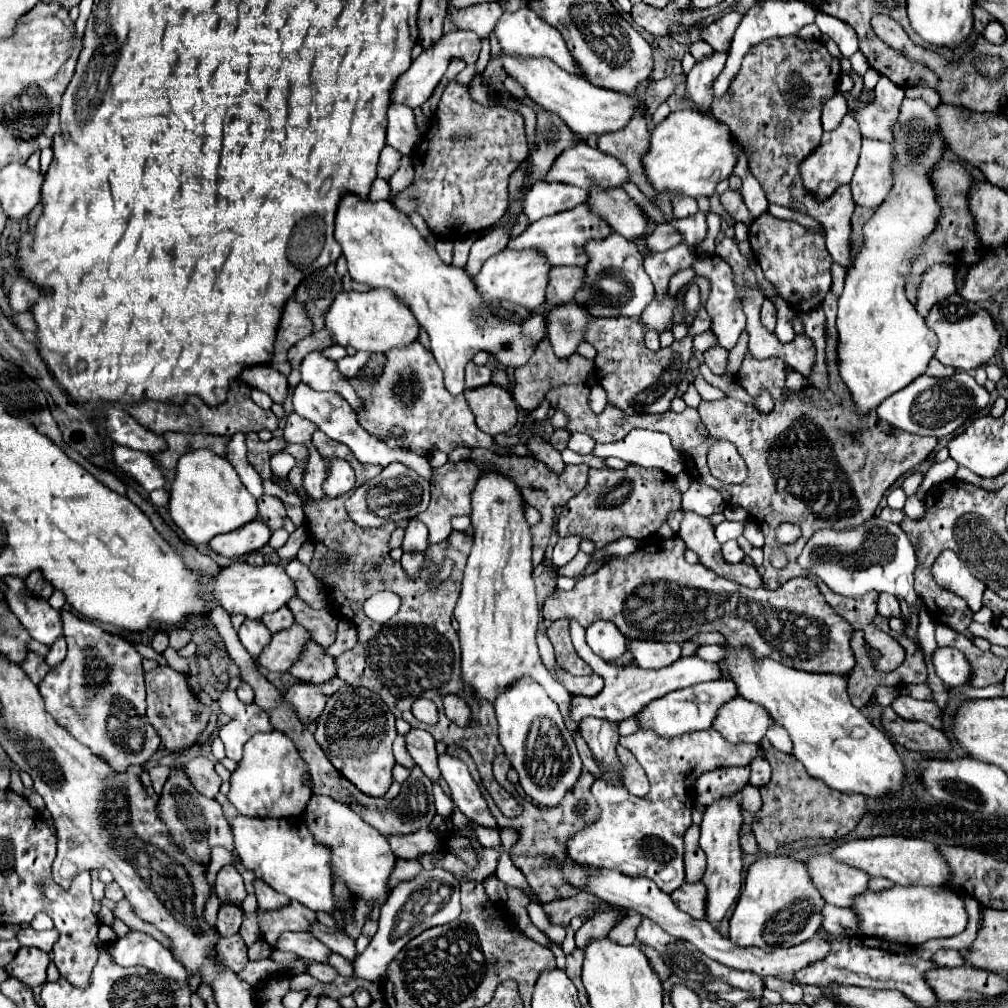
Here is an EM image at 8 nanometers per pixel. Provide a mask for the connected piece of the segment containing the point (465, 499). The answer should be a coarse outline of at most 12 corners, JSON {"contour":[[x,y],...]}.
{"contour":[[447,462],[433,470],[431,504],[417,518],[429,542],[443,542],[453,516],[469,516],[479,466]]}

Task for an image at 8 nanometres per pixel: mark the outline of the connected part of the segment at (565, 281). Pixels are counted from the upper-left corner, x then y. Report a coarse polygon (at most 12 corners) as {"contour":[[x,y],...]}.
{"contour":[[577,266],[551,268],[545,302],[571,302],[583,278]]}

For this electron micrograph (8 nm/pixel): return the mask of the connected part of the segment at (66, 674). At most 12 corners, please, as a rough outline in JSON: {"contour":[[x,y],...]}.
{"contour":[[59,610],[45,710],[115,772],[161,740],[141,654]]}

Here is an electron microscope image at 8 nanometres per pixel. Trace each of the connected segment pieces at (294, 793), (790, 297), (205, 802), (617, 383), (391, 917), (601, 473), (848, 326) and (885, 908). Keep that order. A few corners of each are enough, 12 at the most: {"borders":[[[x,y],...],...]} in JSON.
{"borders":[[[281,730],[257,732],[227,798],[253,818],[301,816],[307,764]],[[765,212],[749,244],[779,294],[823,302],[833,262],[823,232]],[[171,766],[157,804],[173,842],[203,868],[233,850],[219,802]],[[591,318],[595,378],[627,414],[665,412],[693,336],[651,352],[641,324]],[[423,870],[393,888],[353,960],[381,980],[411,938],[461,914],[459,880]],[[589,468],[559,536],[657,532],[681,494],[661,470]],[[903,98],[895,186],[837,312],[837,370],[867,416],[937,336],[905,298],[939,216],[937,116]],[[945,886],[857,894],[859,934],[909,946],[967,926]]]}

